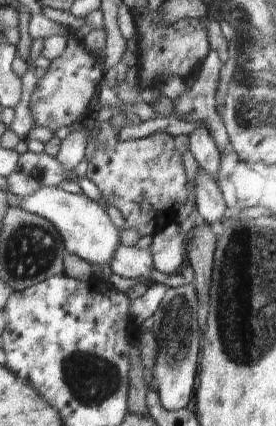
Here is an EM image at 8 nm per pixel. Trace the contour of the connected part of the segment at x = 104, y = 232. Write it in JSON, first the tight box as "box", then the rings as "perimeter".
{"box":[19,186,120,265],"perimeter":[[[39,186],[29,195],[20,198],[19,208],[26,212],[40,215],[51,222],[63,238],[67,254],[77,254],[90,264],[108,265],[113,252],[120,243],[120,231],[96,201],[85,194],[77,195],[59,188],[59,186]]]}

